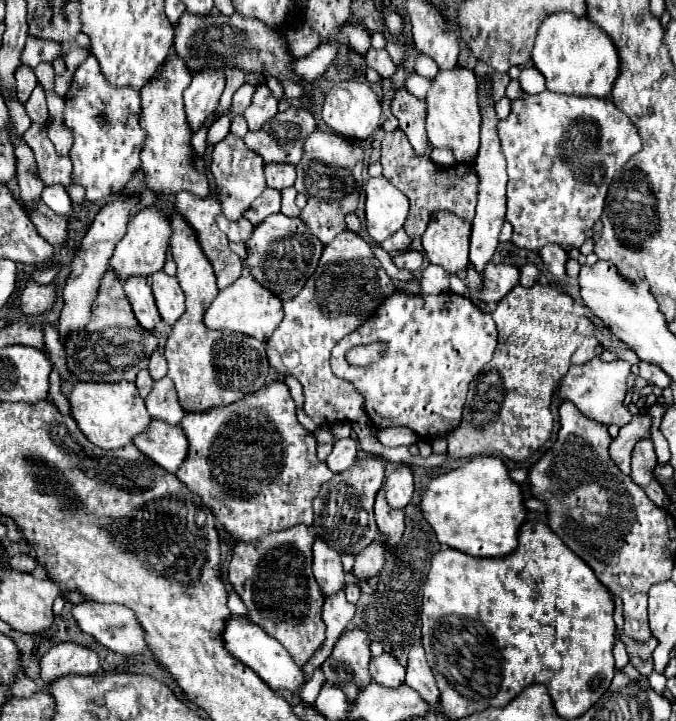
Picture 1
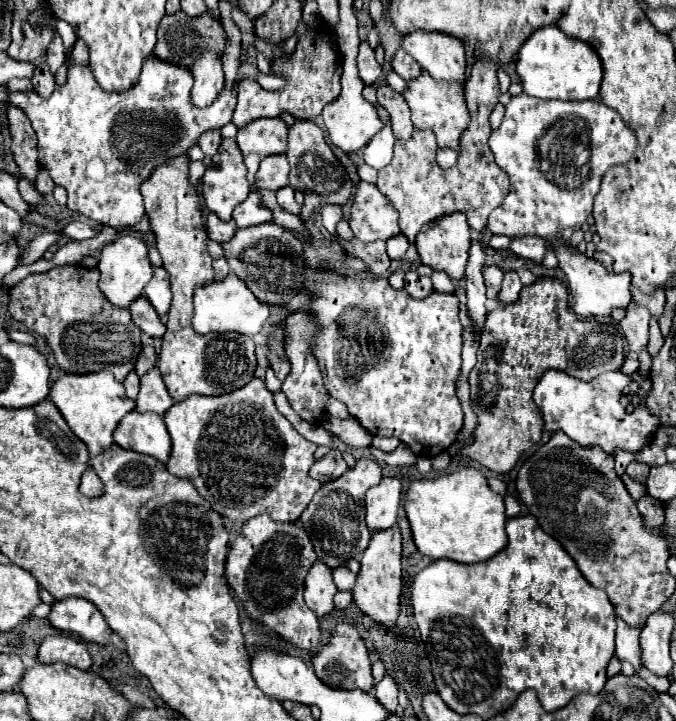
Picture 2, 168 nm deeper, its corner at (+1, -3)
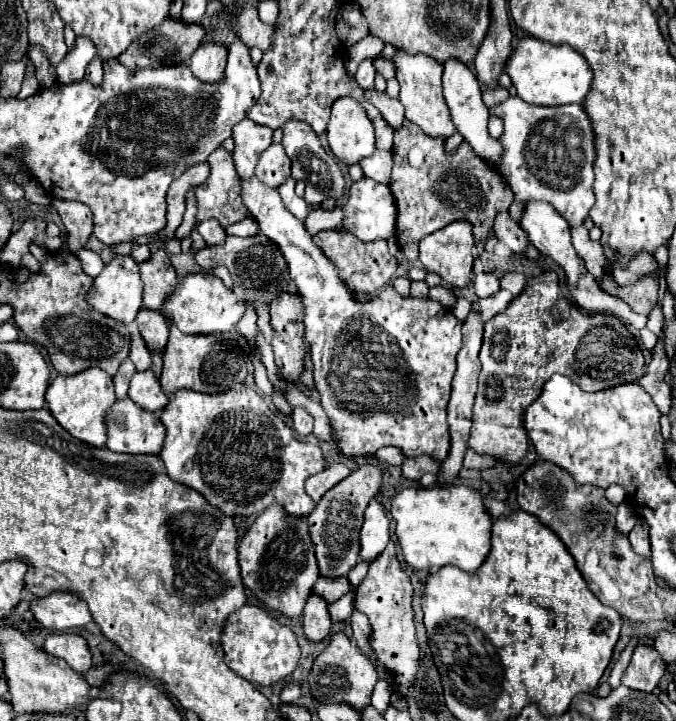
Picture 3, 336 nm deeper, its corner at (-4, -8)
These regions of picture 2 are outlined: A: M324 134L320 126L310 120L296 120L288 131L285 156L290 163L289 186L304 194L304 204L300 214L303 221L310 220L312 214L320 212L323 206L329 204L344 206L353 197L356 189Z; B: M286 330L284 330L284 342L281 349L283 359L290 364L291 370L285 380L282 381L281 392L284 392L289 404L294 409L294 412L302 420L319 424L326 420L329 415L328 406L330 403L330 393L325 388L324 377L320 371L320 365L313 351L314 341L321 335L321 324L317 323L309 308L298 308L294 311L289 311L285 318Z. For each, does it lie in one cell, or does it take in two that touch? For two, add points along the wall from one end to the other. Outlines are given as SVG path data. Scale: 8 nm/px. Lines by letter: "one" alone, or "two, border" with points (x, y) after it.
A: one
B: one

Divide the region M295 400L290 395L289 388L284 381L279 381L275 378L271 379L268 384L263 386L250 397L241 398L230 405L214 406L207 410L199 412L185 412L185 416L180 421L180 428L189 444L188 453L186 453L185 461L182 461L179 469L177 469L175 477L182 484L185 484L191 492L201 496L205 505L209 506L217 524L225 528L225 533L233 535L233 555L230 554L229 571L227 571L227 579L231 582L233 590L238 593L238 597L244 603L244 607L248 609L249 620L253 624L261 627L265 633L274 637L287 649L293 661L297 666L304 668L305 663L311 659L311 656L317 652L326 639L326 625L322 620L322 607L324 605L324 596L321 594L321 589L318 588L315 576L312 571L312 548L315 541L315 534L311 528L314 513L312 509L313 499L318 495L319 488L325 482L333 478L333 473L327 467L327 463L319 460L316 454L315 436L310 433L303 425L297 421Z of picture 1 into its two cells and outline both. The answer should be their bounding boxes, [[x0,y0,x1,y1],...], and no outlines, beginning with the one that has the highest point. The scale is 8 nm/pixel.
[[174,378,334,542],[227,524,326,668]]

